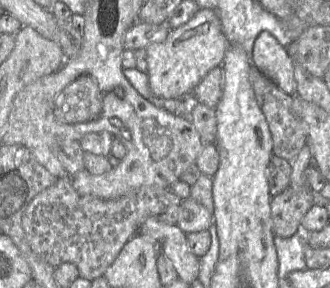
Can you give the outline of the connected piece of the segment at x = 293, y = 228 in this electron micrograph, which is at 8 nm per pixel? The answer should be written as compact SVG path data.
M292 187L271 200L272 229L276 236L291 237L300 230L302 219L314 204L310 187Z

